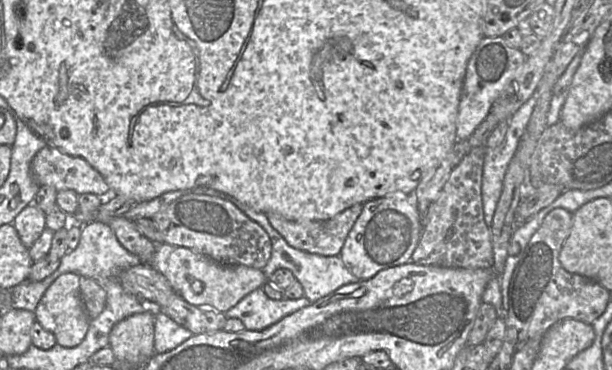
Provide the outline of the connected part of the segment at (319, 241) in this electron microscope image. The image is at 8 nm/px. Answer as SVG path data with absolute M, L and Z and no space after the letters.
M355 204L331 219L320 221L294 221L273 212L265 214L272 227L290 246L322 256L340 256L362 210L363 204Z

